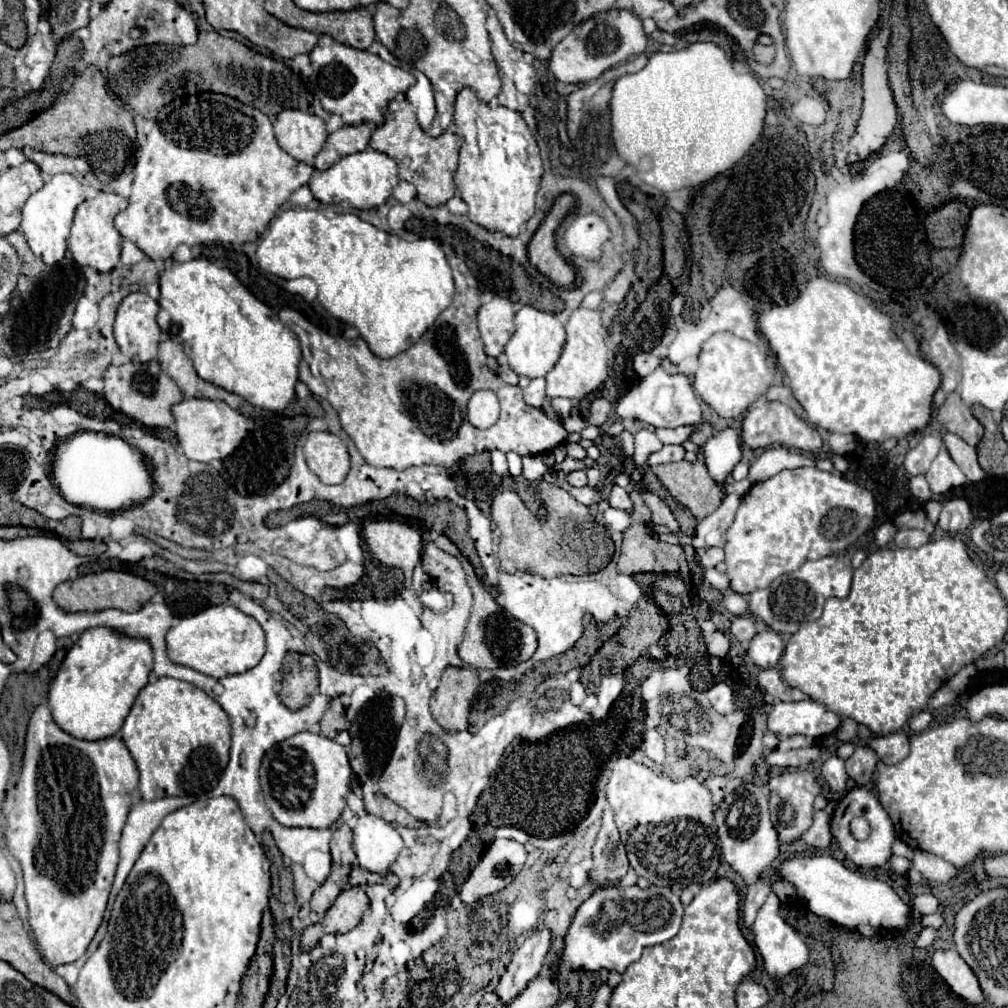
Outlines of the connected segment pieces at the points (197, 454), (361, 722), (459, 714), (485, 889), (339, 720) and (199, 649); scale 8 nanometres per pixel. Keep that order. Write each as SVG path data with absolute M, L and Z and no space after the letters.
M184 398L182 402L172 406L172 414L176 420L176 438L180 442L182 452L186 454L186 458L198 460L198 462L224 460L238 448L238 444L248 432L246 418L222 400Z
M378 694L376 698L372 698L372 702L364 704L360 708L360 712L356 714L356 718L352 720L352 726L350 726L352 744L348 750L348 758L350 758L352 770L360 778L366 810L374 816L384 818L386 822L398 822L400 826L410 826L410 822L404 820L404 808L396 806L396 802L392 802L388 796L380 794L380 786L378 786L380 774L386 768L386 762L390 760L390 752L394 750L398 728L400 728L400 724L392 716L392 696L390 694Z
M450 666L444 670L440 686L430 698L434 720L448 732L468 728L470 702L478 688L478 672L472 668Z
M496 838L480 864L470 872L460 890L462 902L476 902L506 888L526 862L526 848L520 842Z
M328 708L326 714L322 716L320 720L320 734L326 736L326 738L336 738L338 732L346 730L350 726L350 722L346 720L346 714L344 710L334 710L334 708Z
M210 606L208 610L184 618L166 634L168 658L176 664L190 666L212 678L242 674L254 668L266 652L266 636L262 626L236 606Z

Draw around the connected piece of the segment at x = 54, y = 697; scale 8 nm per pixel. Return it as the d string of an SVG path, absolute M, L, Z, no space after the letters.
M106 626L84 630L68 650L48 694L48 708L56 724L80 740L114 736L138 692L148 684L152 662L152 646L146 638L134 638Z

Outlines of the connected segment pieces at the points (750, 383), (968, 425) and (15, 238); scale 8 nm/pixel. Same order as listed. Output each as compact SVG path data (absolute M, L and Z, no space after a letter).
M720 332L704 342L700 352L700 366L692 378L692 384L696 394L722 418L736 418L766 394L774 380L774 366L776 360L772 354L764 354L756 344L730 332Z
M958 392L948 394L946 402L938 408L936 418L946 426L948 432L958 434L964 442L968 442L970 446L976 446L984 434L984 428L980 426L980 422L972 416L970 408L962 402Z
M12 232L12 234L8 234L6 238L8 238L8 242L10 242L16 250L20 250L18 254L24 254L24 250L30 250L30 246L28 246L26 238L24 238L20 232Z

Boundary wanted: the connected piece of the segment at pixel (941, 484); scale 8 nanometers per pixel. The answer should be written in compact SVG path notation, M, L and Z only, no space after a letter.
M944 448L934 458L934 462L926 474L926 480L928 480L928 486L934 496L942 496L950 488L966 484L966 476L962 474L962 470L956 466L956 462L950 458L950 454Z

